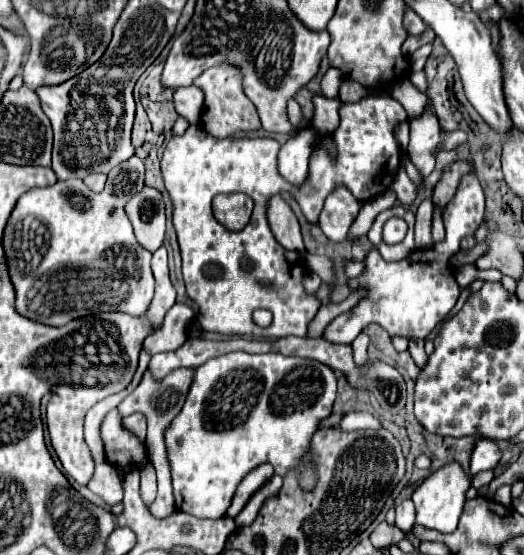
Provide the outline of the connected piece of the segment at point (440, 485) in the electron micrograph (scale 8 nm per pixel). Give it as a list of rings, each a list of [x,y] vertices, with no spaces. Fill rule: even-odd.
[[[445,464],[437,472],[429,474],[411,498],[417,508],[417,524],[439,532],[453,532],[465,504],[465,492],[471,488],[471,478],[473,476],[465,468],[461,468],[461,464]]]

